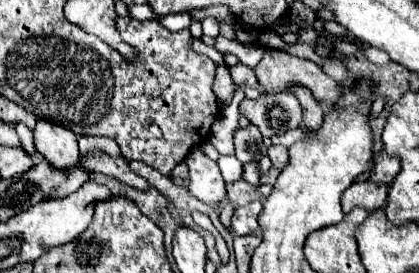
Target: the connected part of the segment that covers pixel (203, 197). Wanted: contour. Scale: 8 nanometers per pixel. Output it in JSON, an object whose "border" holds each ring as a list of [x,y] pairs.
{"border":[[[200,147],[190,151],[190,155],[186,157],[186,165],[190,169],[190,193],[208,205],[218,205],[226,197],[226,183],[220,175],[218,165],[210,161],[200,151]]]}

